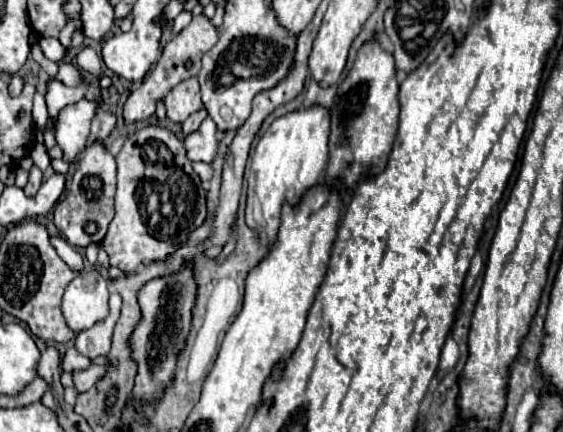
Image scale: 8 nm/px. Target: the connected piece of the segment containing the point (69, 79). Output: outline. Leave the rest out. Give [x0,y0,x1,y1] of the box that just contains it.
[57,63,83,87]

